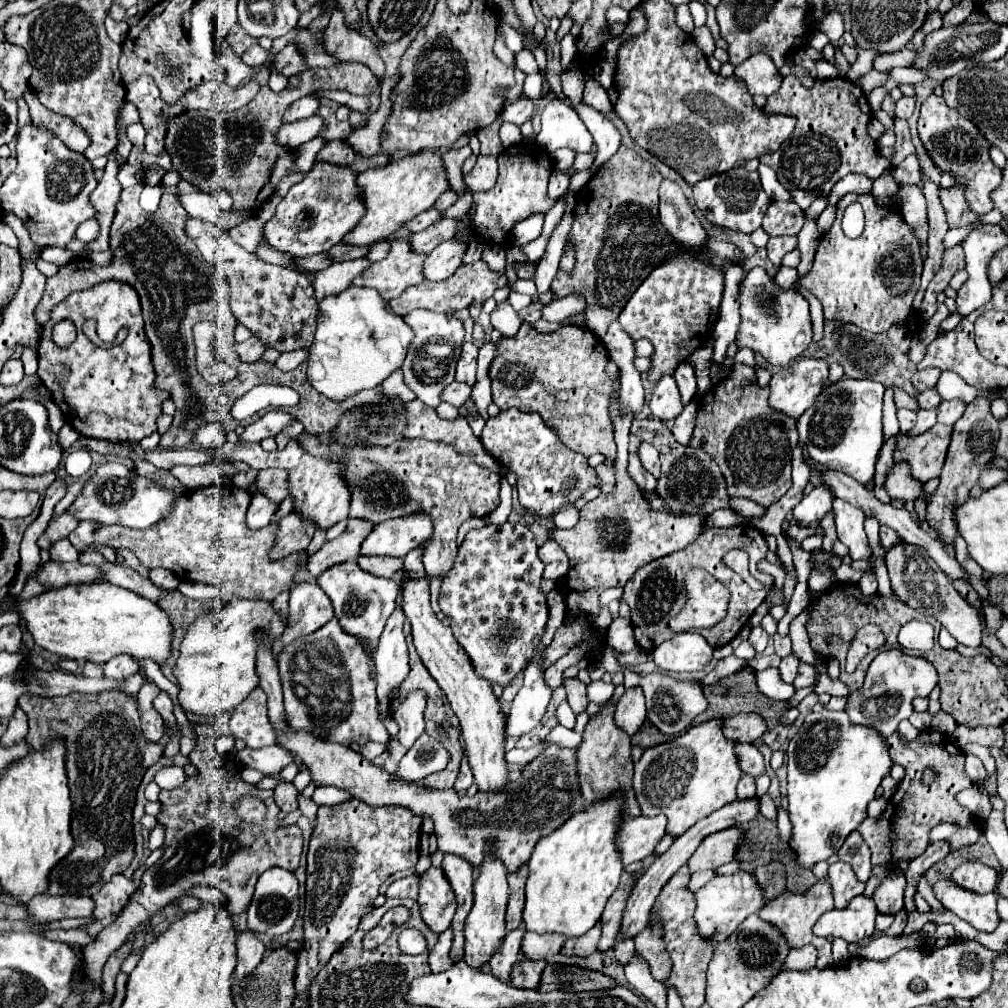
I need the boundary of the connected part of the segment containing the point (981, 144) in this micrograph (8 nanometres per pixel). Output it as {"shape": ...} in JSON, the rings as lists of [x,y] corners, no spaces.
{"shape":[[[930,95],[920,109],[920,119],[918,119],[918,131],[924,147],[932,155],[934,163],[940,167],[940,171],[948,171],[952,177],[964,179],[968,189],[966,189],[966,199],[970,203],[970,209],[984,215],[994,209],[992,205],[992,191],[1000,187],[1002,181],[1002,169],[998,169],[988,155],[988,141],[980,135],[978,127],[966,121],[960,113],[950,109],[944,101],[944,97]]]}

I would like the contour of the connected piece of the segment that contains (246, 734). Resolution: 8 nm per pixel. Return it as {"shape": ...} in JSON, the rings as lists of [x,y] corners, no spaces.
{"shape":[[[256,687],[244,703],[230,713],[230,731],[234,739],[242,739],[250,749],[262,749],[276,743],[276,733],[268,721],[266,695]]]}

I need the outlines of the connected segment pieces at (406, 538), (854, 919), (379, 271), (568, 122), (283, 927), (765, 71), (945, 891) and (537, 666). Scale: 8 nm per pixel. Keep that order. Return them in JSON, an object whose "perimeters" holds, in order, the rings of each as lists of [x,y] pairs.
{"perimeters":[[[[416,511],[408,517],[388,519],[376,525],[366,537],[360,553],[362,555],[392,555],[404,559],[410,549],[418,547],[432,535],[432,519],[428,513]]],[[[858,895],[848,903],[844,909],[832,909],[824,913],[816,925],[814,933],[820,937],[842,937],[848,943],[856,943],[862,937],[868,937],[874,933],[874,921],[876,921],[876,903],[866,897]]],[[[392,239],[388,257],[372,263],[352,283],[376,289],[386,301],[398,297],[410,285],[424,281],[424,255],[416,253],[408,239]]],[[[554,101],[542,111],[542,129],[536,143],[546,151],[568,147],[576,153],[588,153],[592,147],[592,135],[572,107],[562,101]]],[[[272,867],[266,873],[260,875],[256,883],[256,893],[252,897],[252,903],[248,907],[248,929],[256,935],[266,935],[270,939],[286,935],[298,917],[298,881],[294,873],[284,871],[280,867]]],[[[756,53],[756,55],[748,57],[742,65],[736,67],[734,75],[738,79],[746,81],[748,91],[752,95],[770,97],[782,85],[780,71],[776,69],[776,65],[772,65],[772,59],[768,55],[764,55],[764,53]]],[[[948,877],[938,879],[932,885],[932,891],[936,899],[954,915],[968,921],[978,931],[994,931],[1000,923],[1000,917],[996,913],[996,895],[980,895],[980,893],[968,893],[968,889],[960,889],[960,885],[952,885]]],[[[542,647],[536,655],[534,661],[528,663],[526,671],[524,671],[524,685],[518,691],[518,695],[514,697],[510,711],[508,711],[508,725],[506,725],[506,735],[508,737],[520,737],[524,733],[528,733],[530,729],[534,729],[548,703],[552,697],[552,689],[548,687],[546,679],[544,679],[544,651],[548,647]]]]}

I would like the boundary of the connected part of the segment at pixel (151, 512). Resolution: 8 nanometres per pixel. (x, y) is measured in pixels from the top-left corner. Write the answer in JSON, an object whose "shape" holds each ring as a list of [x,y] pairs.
{"shape":[[[110,461],[110,463],[102,463],[96,469],[96,473],[84,481],[82,491],[68,507],[68,513],[72,513],[72,517],[76,517],[78,521],[90,519],[104,525],[116,523],[134,529],[148,529],[156,525],[156,521],[164,521],[164,517],[168,517],[176,497],[180,497],[176,491],[166,489],[156,481],[138,475],[134,469],[126,467],[124,463]]]}

